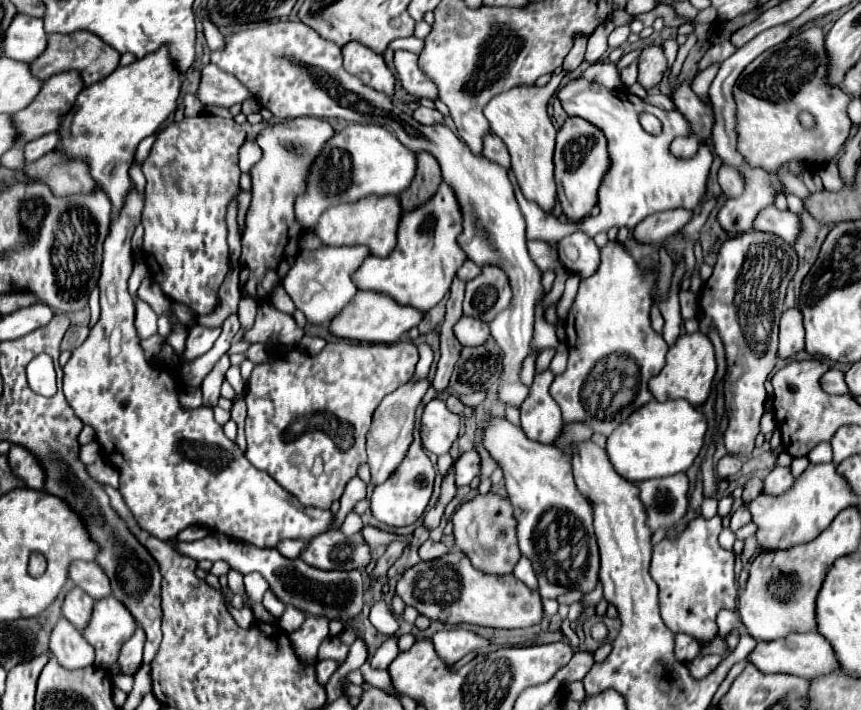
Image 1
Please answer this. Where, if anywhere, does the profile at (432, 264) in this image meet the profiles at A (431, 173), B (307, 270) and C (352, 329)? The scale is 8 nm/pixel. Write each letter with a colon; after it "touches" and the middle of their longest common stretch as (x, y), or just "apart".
A: touches (424, 201)
B: touches (354, 272)
C: touches (393, 299)

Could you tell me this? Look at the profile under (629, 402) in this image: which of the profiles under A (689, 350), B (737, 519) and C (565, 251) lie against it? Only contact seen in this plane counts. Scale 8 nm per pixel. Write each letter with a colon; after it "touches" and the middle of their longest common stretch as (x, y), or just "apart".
A: touches (655, 374)
B: apart
C: touches (597, 268)

